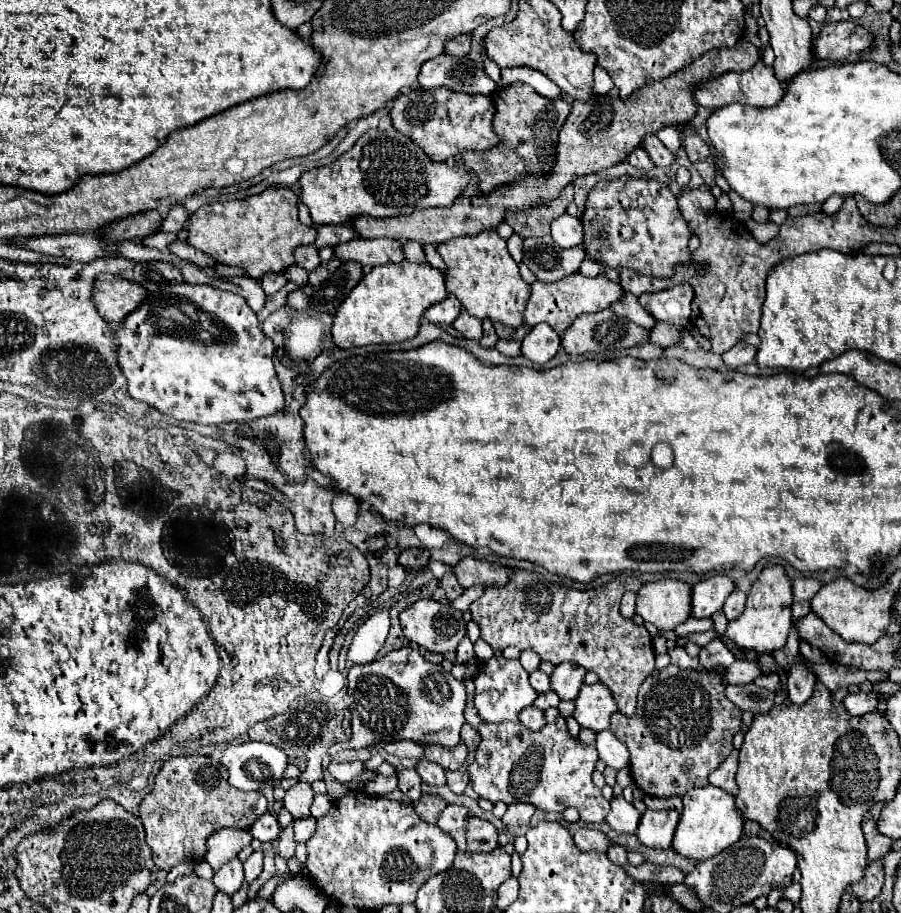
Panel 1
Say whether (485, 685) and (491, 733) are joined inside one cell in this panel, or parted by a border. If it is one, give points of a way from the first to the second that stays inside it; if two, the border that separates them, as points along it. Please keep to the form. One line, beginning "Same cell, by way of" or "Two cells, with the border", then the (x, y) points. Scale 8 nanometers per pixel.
Two cells, with the border (473, 680), (475, 685), (473, 704), (482, 723), (498, 724), (505, 723), (508, 721), (519, 722)

